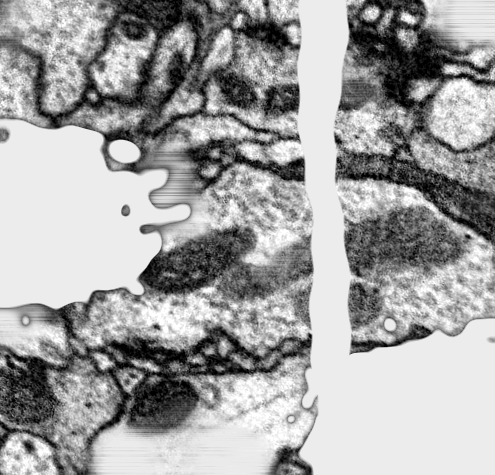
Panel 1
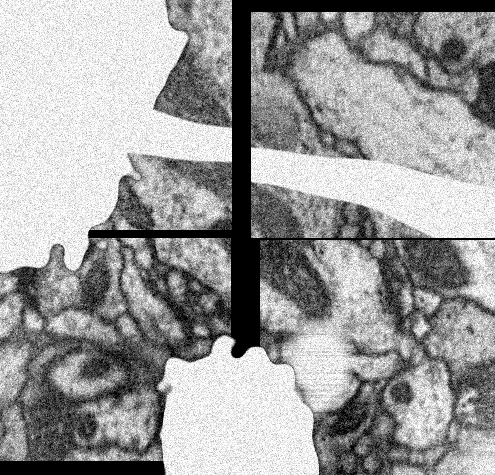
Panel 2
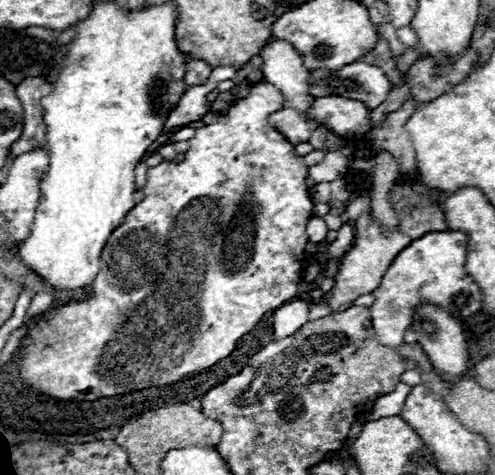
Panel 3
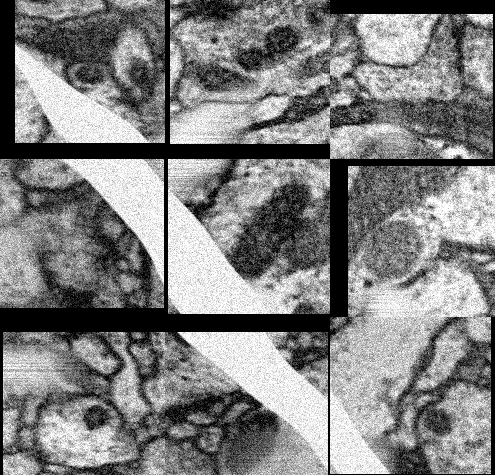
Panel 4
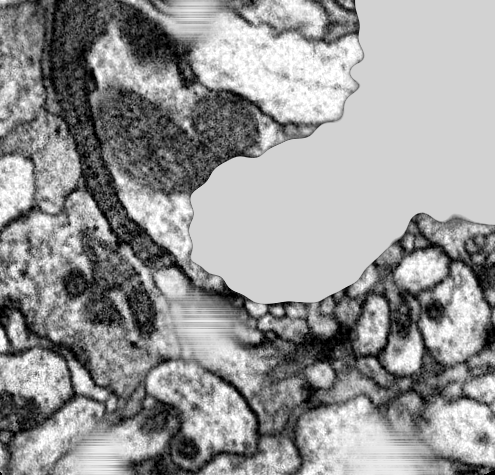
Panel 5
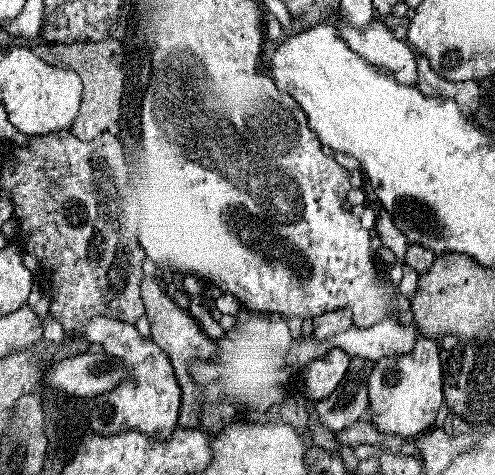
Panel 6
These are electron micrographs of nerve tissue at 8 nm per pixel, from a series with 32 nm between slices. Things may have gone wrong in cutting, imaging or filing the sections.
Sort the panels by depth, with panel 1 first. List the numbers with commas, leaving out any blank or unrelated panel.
1, 2, 4, 6, 3, 5

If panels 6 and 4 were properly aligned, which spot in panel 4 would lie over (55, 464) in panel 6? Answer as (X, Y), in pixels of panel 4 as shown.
(35, 30)

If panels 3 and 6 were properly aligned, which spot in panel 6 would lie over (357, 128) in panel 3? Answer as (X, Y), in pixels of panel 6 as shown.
(306, 381)

